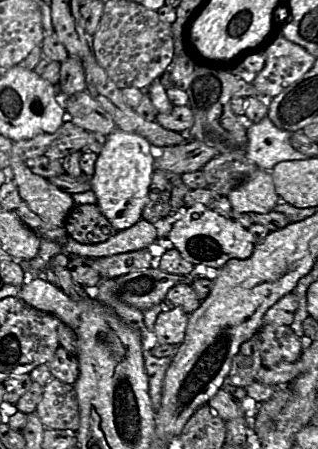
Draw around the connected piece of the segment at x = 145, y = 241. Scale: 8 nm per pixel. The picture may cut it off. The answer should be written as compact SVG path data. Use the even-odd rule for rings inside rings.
M140 219L133 226L125 230L117 231L117 233L114 236L112 236L111 238L109 238L103 243L81 244L75 241L71 237L67 237L64 242L53 242L45 239L41 239L41 242L47 241L51 243L56 243L62 248L63 254L67 254L70 256L98 258L98 257L109 257L120 253L138 251L141 249L148 249L149 246L154 244L159 237L160 237L160 230L155 224L150 223L144 219Z

